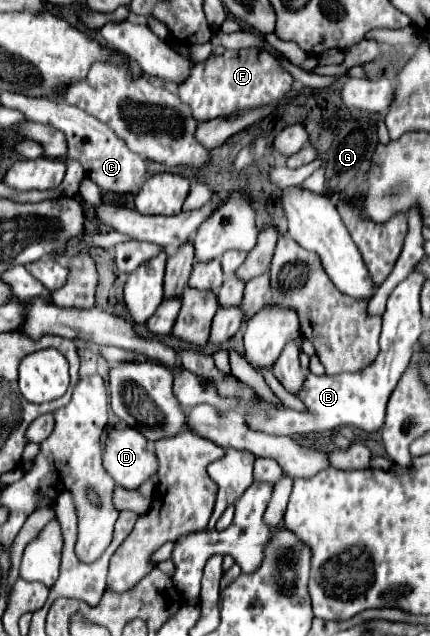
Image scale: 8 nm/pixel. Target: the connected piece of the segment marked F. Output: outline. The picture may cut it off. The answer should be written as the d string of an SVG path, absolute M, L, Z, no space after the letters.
M250 47L240 51L224 51L222 55L212 55L204 63L192 63L192 73L180 85L178 95L184 103L192 107L192 115L198 121L212 121L232 111L276 103L288 95L292 83L292 75L284 71L268 51Z

